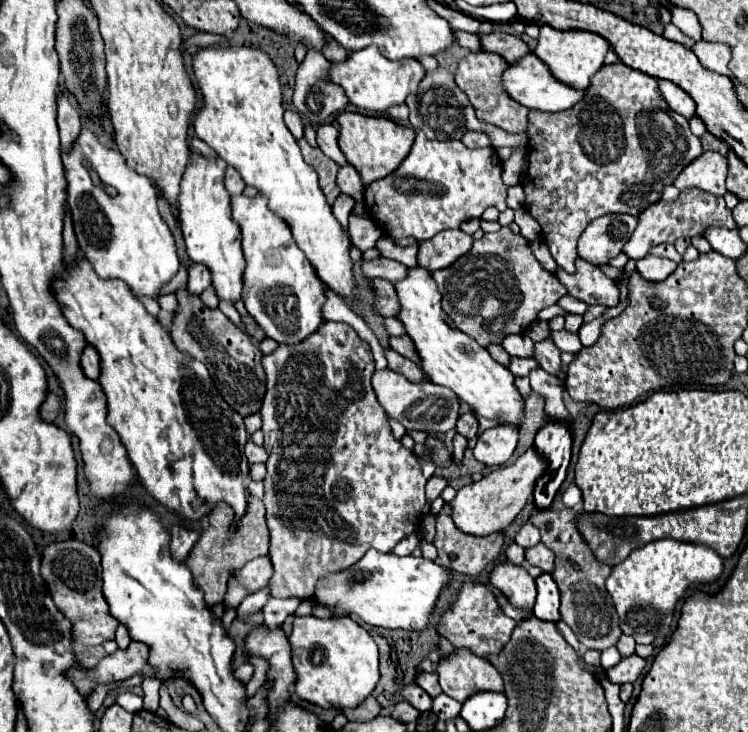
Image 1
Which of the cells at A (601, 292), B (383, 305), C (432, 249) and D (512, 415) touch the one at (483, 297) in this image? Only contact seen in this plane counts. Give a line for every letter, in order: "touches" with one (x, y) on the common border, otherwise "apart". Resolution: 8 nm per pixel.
A: touches (561, 283)
B: apart
C: touches (455, 260)
D: touches (449, 319)

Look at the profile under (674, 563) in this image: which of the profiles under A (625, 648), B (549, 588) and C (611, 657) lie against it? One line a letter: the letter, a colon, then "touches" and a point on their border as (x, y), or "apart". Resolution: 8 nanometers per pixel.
A: touches (631, 636)
B: apart
C: apart

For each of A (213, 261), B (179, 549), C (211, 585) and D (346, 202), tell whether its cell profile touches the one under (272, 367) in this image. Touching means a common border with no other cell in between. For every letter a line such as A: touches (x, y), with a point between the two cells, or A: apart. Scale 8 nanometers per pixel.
A: apart
B: apart
C: touches (267, 526)
D: apart

